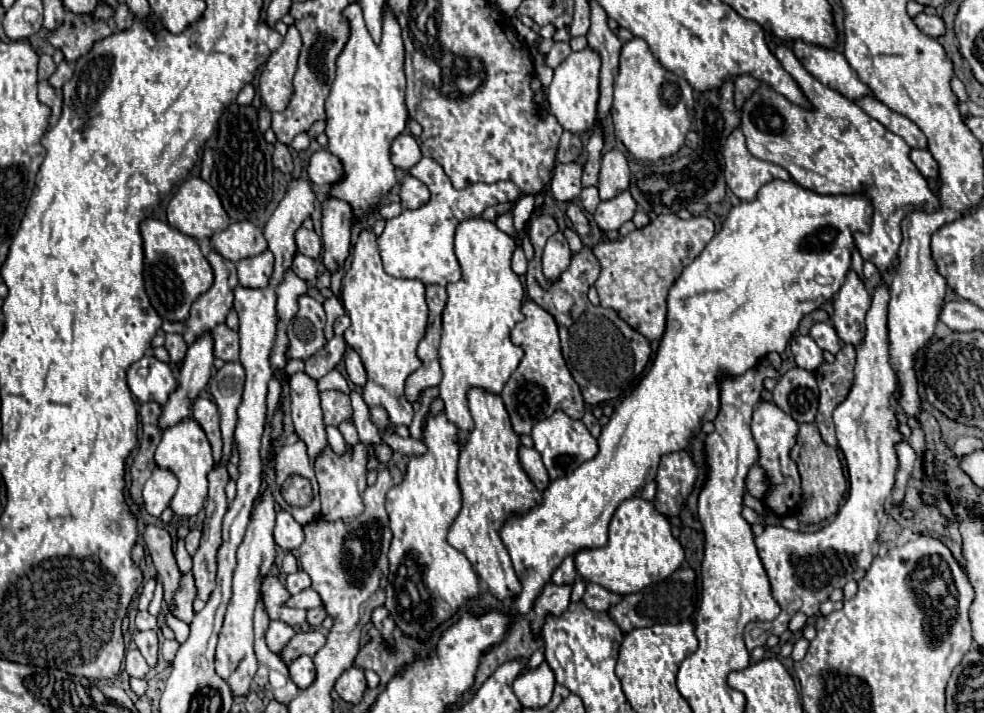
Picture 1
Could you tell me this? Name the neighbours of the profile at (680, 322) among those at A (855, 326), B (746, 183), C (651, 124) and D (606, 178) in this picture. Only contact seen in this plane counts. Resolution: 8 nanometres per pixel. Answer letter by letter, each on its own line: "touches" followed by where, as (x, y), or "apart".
A: touches (841, 285)
B: touches (763, 185)
C: apart
D: apart

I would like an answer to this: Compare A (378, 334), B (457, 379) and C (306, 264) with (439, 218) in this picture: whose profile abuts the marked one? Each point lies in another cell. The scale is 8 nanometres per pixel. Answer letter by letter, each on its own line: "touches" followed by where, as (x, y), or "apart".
A: touches (389, 273)
B: touches (454, 250)
C: apart

